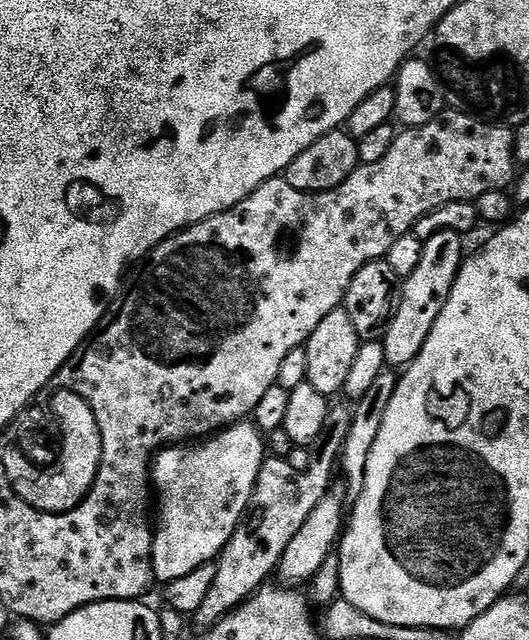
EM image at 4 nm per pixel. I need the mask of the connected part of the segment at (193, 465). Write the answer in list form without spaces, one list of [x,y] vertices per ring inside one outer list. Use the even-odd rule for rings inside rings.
[[[238,423],[214,433],[200,443],[166,447],[153,458],[151,485],[161,496],[161,518],[156,518],[153,534],[153,575],[158,582],[168,583],[191,575],[195,567],[216,562],[237,530],[242,517],[249,512],[249,501],[259,479],[261,464],[267,459],[267,441],[252,423]]]

